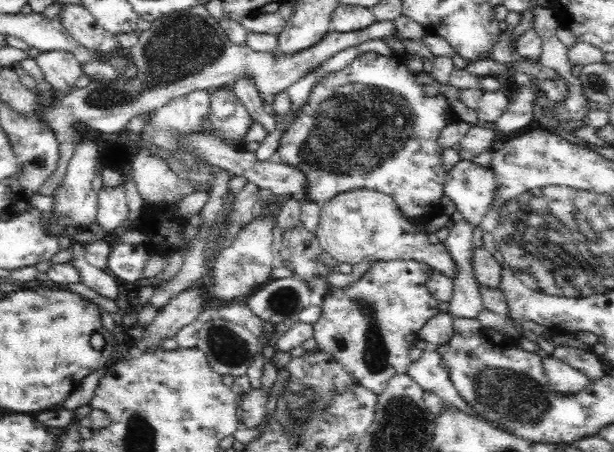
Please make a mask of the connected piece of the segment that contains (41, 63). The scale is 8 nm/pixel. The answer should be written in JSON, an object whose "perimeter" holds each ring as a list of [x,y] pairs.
{"perimeter":[[[65,51],[38,52],[33,60],[37,63],[44,81],[54,89],[58,95],[65,94],[71,83],[83,74],[81,65],[71,53]]]}

